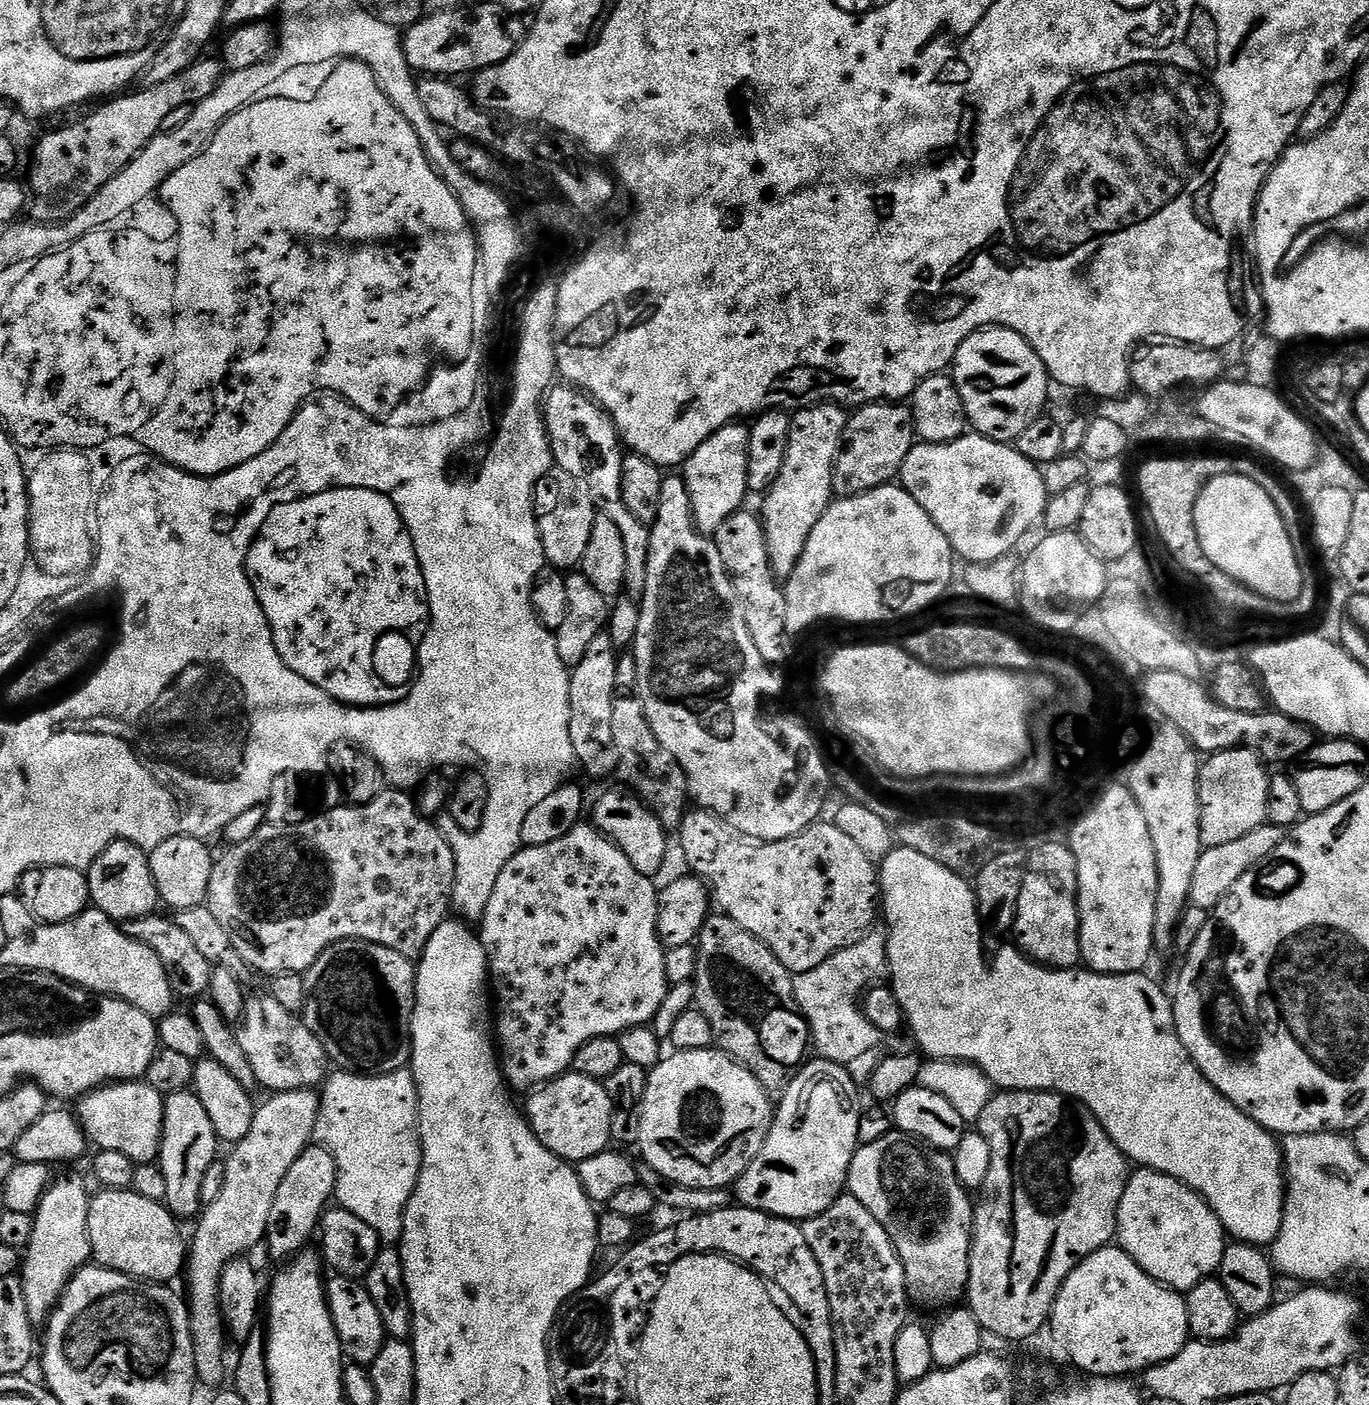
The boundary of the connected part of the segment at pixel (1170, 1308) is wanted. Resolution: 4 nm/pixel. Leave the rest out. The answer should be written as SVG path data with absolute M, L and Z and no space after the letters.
M1109 1246L1100 1248L1094 1254L1090 1254L1080 1263L1073 1272L1066 1278L1066 1282L1060 1287L1060 1292L1056 1296L1056 1301L1052 1307L1052 1315L1050 1317L1052 1325L1052 1339L1055 1347L1060 1348L1084 1371L1089 1377L1107 1376L1109 1378L1128 1378L1137 1372L1143 1373L1145 1370L1152 1368L1155 1364L1164 1364L1170 1358L1174 1358L1174 1354L1178 1354L1178 1350L1182 1350L1184 1345L1190 1339L1188 1330L1188 1311L1186 1310L1186 1299L1175 1288L1167 1288L1164 1284L1159 1284L1153 1276L1147 1276L1139 1266L1133 1262L1132 1257L1126 1255L1124 1249L1119 1246Z

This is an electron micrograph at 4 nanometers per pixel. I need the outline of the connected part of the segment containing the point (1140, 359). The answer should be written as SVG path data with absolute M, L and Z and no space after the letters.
M1177 340L1145 342L1133 351L1128 361L1131 387L1148 396L1164 396L1187 384L1193 384L1196 390L1203 390L1225 375L1224 360L1220 356L1223 355L1215 348L1199 348L1196 344L1183 344Z

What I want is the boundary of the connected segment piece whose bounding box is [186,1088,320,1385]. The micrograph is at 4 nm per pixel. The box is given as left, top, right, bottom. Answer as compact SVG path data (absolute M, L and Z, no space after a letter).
M299 1088L289 1092L278 1092L267 1097L269 1100L257 1107L254 1122L250 1122L250 1134L239 1140L231 1149L232 1152L224 1160L226 1182L222 1182L222 1191L214 1202L210 1202L198 1217L200 1225L196 1233L190 1236L190 1247L186 1252L186 1277L188 1276L188 1292L186 1303L188 1317L192 1327L192 1341L194 1342L194 1362L196 1363L196 1378L201 1385L220 1384L224 1380L224 1340L226 1329L224 1319L220 1313L220 1279L222 1270L230 1261L243 1257L248 1251L260 1244L267 1234L270 1208L274 1203L274 1196L278 1193L278 1186L302 1154L304 1148L313 1143L320 1109L319 1095L311 1088Z

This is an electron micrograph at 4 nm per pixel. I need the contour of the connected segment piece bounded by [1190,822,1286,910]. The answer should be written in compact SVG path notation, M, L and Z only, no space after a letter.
M1266 822L1262 826L1258 826L1258 830L1250 830L1250 834L1246 834L1234 842L1204 848L1198 858L1198 867L1194 870L1194 882L1190 884L1191 907L1219 909L1228 899L1234 882L1238 882L1238 878L1242 878L1242 874L1246 874L1252 868L1257 868L1267 856L1274 854L1274 850L1278 850L1278 846L1284 841L1285 835L1285 829Z

